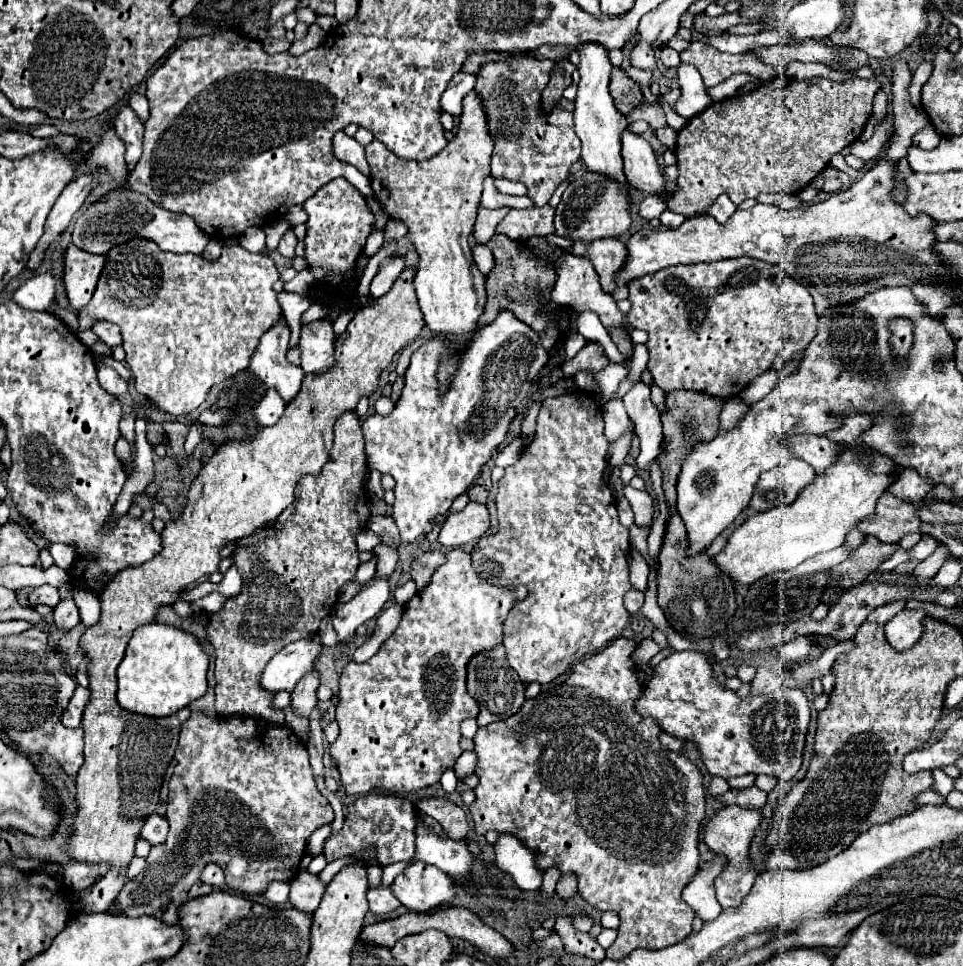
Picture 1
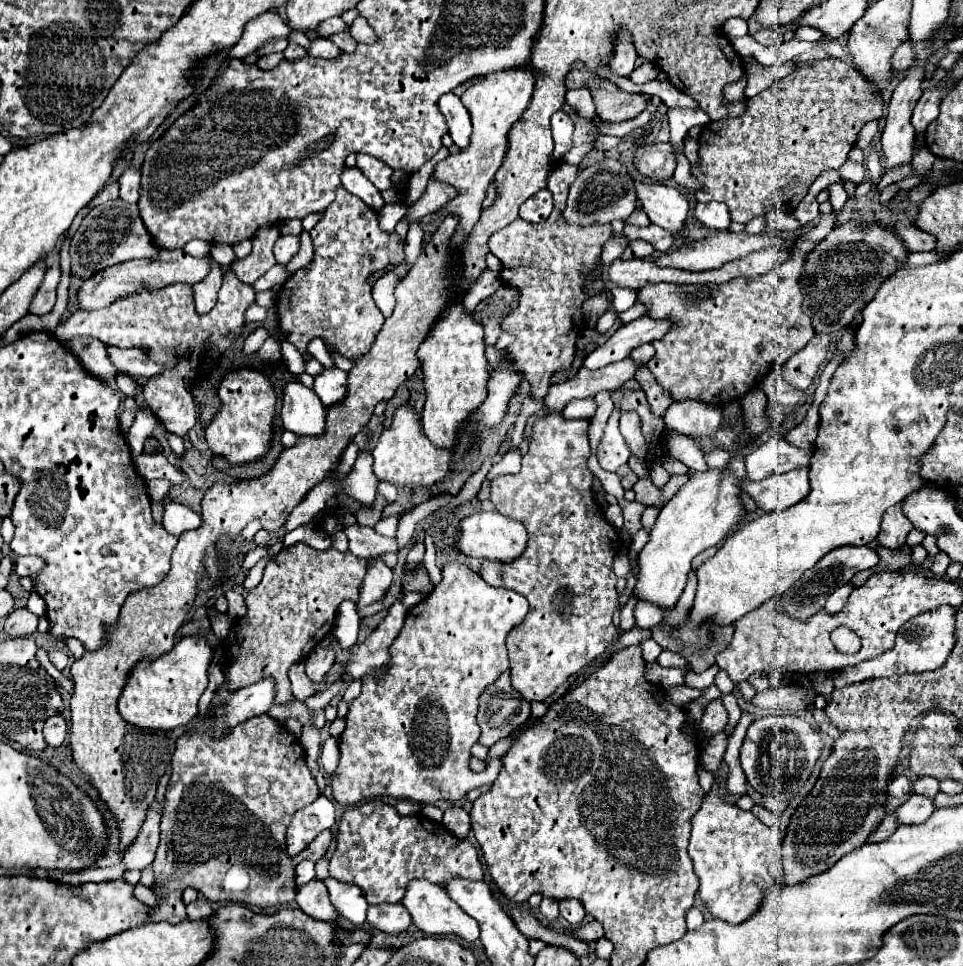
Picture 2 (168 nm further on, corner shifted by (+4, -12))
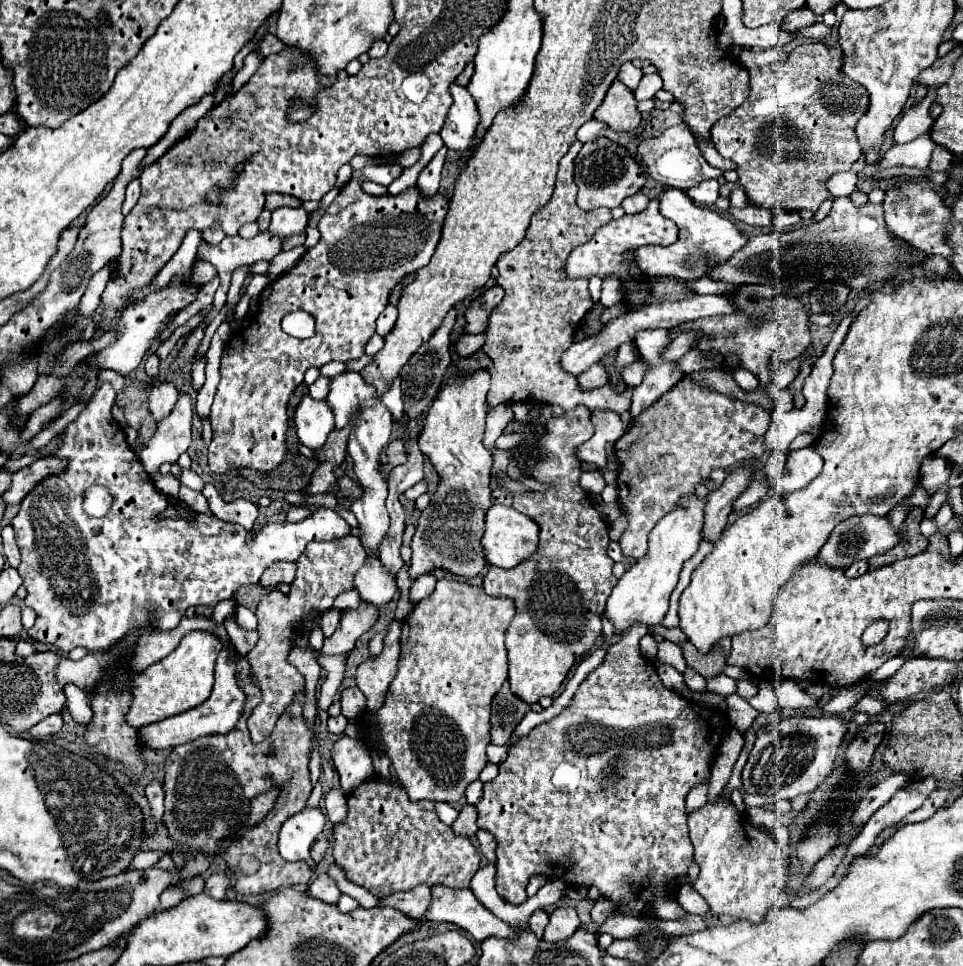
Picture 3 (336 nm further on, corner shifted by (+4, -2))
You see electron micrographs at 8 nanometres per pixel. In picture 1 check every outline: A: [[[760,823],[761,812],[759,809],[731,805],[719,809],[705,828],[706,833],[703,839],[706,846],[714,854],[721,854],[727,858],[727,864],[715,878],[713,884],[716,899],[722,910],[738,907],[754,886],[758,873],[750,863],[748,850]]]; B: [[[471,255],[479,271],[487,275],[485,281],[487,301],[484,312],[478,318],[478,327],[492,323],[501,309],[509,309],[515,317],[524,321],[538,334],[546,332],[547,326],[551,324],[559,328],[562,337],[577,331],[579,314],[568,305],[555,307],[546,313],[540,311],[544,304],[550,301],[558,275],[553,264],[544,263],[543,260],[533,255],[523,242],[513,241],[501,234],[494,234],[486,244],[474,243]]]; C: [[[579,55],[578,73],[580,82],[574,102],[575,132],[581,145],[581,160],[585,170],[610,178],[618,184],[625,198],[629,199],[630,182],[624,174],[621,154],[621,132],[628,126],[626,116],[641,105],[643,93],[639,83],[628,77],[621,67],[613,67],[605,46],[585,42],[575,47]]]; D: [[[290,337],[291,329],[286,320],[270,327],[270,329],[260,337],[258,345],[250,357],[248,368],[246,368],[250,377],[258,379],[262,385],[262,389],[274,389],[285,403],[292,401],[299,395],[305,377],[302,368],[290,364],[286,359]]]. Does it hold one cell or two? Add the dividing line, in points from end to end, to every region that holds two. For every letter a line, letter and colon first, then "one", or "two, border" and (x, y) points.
A: one
B: two, border (485, 244), (484, 246), (493, 257), (492, 267), (486, 274)
C: two, border (613, 67), (609, 75), (608, 92), (615, 107), (625, 117)
D: one

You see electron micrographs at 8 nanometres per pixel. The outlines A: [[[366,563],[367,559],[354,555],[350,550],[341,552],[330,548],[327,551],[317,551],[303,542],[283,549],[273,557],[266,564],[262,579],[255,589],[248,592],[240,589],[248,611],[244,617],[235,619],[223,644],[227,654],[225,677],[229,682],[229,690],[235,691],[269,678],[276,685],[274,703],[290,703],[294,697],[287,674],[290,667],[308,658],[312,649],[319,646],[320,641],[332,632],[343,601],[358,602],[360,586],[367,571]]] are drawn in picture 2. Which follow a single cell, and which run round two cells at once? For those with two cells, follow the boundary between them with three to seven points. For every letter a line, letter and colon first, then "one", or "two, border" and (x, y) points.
A: one

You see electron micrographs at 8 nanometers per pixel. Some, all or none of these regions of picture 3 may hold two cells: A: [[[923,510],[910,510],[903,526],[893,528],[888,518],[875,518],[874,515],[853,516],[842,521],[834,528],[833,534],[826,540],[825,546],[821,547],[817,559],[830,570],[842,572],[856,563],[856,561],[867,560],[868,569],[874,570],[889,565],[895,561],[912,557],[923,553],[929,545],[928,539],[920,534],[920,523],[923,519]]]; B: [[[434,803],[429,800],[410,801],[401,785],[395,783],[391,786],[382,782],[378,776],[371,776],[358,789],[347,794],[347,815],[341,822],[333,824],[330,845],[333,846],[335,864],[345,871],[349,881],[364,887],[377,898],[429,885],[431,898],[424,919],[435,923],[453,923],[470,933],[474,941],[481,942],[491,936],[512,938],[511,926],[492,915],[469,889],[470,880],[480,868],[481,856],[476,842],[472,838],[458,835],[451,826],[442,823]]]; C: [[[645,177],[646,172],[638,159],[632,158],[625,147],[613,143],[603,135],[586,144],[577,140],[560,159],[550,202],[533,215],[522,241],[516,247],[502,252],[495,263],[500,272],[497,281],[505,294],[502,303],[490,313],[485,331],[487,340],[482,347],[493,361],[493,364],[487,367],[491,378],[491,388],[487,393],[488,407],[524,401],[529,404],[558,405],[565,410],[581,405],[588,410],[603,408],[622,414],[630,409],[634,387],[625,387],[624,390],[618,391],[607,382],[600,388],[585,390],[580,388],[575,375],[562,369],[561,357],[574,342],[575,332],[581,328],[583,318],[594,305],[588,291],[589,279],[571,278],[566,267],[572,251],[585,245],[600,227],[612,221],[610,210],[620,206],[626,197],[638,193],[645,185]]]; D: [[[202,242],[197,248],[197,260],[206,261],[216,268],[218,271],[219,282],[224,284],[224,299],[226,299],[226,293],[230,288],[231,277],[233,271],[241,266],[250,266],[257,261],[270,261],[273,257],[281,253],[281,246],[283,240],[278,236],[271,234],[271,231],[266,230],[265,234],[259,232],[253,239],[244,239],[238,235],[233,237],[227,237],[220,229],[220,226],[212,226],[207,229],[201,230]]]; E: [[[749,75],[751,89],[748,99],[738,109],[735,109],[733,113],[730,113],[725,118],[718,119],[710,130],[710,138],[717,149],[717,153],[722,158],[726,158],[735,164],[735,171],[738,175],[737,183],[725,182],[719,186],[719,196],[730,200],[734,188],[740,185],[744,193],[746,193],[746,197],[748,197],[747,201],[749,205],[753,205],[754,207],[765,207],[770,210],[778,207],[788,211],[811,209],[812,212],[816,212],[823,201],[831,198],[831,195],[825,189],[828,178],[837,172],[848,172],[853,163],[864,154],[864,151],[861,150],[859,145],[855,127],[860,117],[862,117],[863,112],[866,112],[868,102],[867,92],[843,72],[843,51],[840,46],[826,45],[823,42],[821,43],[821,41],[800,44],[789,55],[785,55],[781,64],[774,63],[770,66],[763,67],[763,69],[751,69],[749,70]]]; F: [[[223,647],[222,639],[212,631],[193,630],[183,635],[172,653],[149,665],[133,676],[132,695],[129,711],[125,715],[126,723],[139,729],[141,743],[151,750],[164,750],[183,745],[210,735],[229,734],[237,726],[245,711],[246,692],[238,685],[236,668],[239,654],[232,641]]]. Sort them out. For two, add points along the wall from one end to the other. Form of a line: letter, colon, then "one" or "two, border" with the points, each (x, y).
A: two, border (904, 525), (905, 530), (893, 546), (867, 560)
B: two, border (430, 886), (434, 883), (441, 883), (454, 888), (468, 888)
C: two, border (583, 144), (573, 160), (575, 202), (586, 211), (598, 207), (610, 209)
D: two, border (226, 237), (218, 244), (211, 244), (203, 240)
E: one
F: two, border (223, 647), (214, 664), (210, 693), (202, 702), (183, 713), (139, 729)

